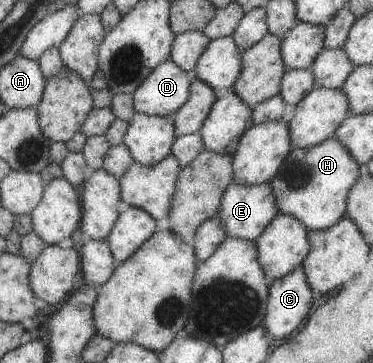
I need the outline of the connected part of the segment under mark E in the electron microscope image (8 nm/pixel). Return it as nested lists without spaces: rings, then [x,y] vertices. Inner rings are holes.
[[[231,182],[225,189],[218,205],[216,218],[220,220],[226,236],[253,241],[260,236],[260,232],[278,214],[276,202],[272,196],[269,183],[236,184]]]

